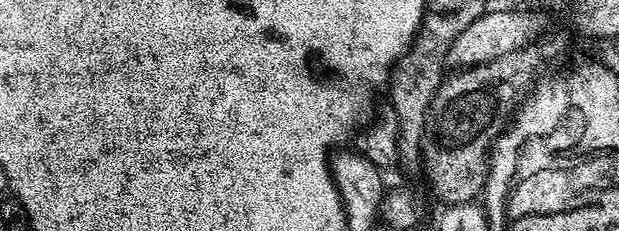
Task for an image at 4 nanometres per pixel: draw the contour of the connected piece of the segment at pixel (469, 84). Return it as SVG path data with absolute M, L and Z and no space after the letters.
M479 65L471 69L454 71L443 80L441 87L430 104L426 130L422 136L422 160L424 174L430 180L436 196L446 205L459 205L465 201L474 201L485 190L486 179L490 176L490 154L495 141L502 136L498 129L498 93L494 93L494 81L490 81L490 73Z

